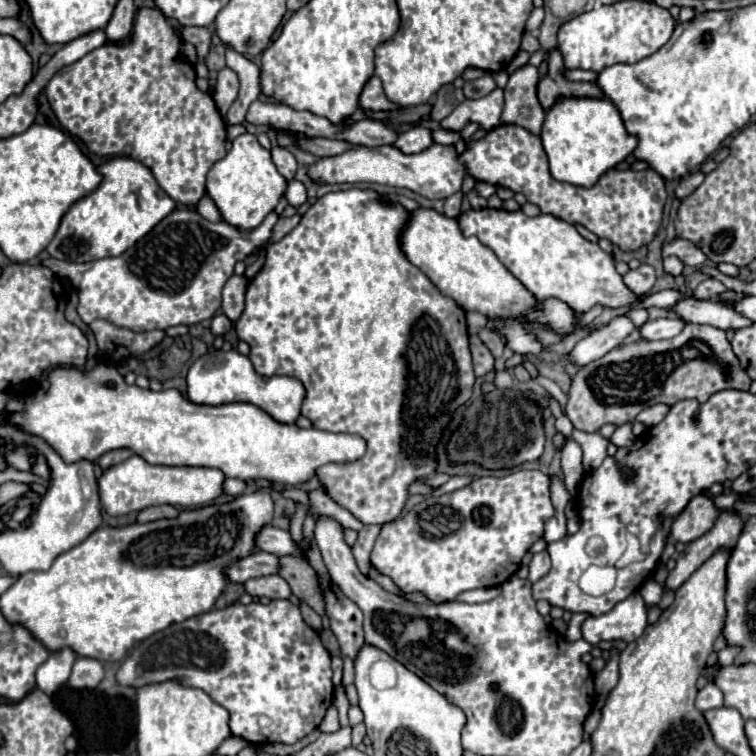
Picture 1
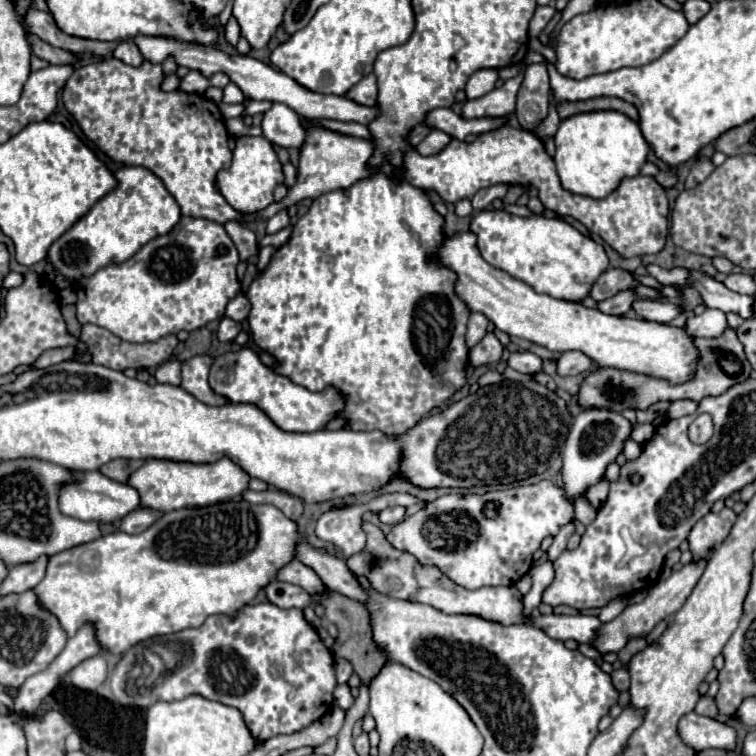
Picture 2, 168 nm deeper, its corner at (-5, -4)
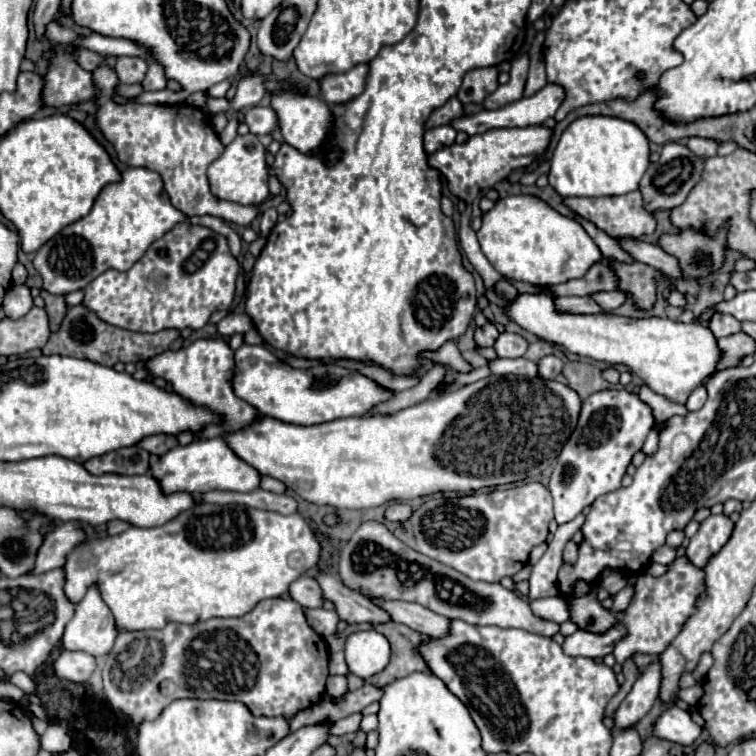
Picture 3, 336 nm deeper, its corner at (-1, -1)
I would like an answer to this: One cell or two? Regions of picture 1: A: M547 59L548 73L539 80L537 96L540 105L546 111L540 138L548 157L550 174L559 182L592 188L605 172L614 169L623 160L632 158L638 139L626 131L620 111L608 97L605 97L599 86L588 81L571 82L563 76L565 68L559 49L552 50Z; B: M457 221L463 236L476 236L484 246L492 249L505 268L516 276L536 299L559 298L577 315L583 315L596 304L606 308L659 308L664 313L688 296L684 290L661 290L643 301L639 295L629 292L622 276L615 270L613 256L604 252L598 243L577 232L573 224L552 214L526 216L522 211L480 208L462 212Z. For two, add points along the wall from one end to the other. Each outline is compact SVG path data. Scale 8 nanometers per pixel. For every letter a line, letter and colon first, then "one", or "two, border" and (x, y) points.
A: two, border (604, 97), (560, 97), (546, 111)
B: one

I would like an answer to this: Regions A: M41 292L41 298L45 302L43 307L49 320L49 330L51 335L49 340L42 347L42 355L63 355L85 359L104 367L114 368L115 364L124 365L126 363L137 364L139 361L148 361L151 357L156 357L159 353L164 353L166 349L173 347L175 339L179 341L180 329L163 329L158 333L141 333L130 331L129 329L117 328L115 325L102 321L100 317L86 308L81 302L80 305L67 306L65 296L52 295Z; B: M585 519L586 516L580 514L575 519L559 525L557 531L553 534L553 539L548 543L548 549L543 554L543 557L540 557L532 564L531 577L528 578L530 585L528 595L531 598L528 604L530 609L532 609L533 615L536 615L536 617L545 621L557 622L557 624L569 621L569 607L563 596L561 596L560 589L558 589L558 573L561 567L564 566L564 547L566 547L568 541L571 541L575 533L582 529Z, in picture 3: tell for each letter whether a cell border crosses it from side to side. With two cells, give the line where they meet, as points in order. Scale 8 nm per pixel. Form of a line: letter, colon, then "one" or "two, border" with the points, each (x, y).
A: two, border (68, 306), (58, 328), (51, 332)
B: two, border (560, 595), (534, 597), (531, 599)

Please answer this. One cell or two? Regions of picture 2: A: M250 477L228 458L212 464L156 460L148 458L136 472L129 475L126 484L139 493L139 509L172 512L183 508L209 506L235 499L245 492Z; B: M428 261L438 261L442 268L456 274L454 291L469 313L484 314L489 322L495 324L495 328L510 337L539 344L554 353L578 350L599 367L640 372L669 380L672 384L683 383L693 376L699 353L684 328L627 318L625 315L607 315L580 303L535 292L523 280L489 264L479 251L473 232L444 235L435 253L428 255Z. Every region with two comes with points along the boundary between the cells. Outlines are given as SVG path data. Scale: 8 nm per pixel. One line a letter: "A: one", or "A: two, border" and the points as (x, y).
A: one
B: one

